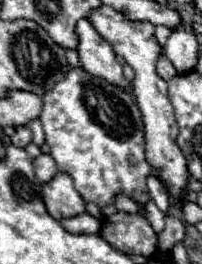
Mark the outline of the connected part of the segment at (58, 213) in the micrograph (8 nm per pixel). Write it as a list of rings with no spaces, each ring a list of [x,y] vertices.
[[[57,173],[51,183],[43,185],[43,201],[49,215],[57,221],[85,213],[83,197],[73,187],[73,179],[65,173]]]

